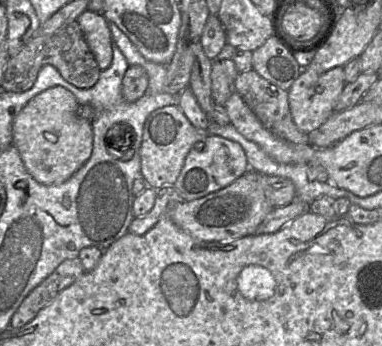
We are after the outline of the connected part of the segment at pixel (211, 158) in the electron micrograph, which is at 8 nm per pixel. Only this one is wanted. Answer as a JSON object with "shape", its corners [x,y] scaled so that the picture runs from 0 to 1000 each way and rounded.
{"shape":[[[545,387],[534,410],[518,410],[492,442],[455,540],[482,578],[505,581],[594,540],[649,491],[647,454],[628,416]]]}

